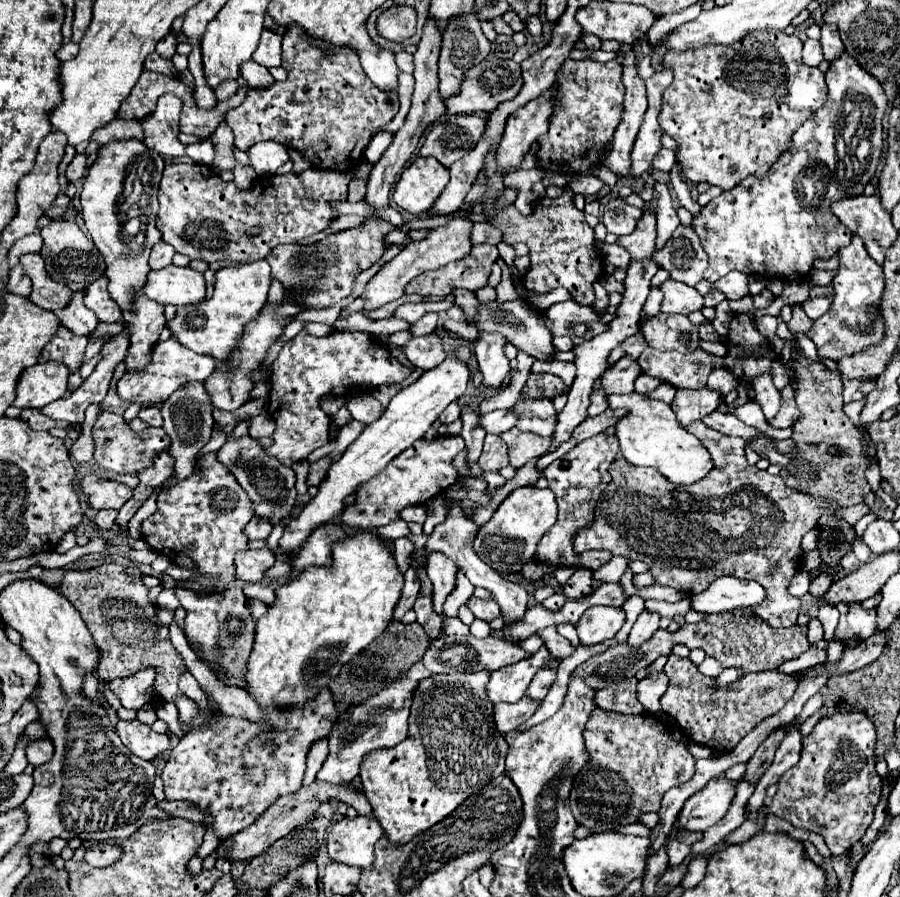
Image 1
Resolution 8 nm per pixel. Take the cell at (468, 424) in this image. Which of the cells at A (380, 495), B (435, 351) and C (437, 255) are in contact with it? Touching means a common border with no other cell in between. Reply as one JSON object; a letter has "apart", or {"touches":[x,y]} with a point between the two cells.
{"A":{"touches":[463,440]},"B":"apart","C":"apart"}

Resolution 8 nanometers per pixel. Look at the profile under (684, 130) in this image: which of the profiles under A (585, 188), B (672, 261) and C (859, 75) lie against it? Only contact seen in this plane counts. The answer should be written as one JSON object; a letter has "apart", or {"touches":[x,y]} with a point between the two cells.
{"A":"apart","B":"apart","C":{"touches":[790,139]}}

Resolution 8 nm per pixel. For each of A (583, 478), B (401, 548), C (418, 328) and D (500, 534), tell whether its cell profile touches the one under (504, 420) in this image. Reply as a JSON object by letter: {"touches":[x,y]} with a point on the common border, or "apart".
{"A":"apart","B":"apart","C":"apart","D":"apart"}

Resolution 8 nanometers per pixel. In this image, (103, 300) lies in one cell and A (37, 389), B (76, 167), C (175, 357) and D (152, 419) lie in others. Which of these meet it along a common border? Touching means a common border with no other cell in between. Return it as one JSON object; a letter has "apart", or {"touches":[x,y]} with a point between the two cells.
{"A":"apart","B":"apart","C":"apart","D":"apart"}

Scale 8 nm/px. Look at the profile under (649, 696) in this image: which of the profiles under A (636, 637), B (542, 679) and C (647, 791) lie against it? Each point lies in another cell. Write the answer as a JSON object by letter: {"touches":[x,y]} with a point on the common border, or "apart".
{"A":"apart","B":"apart","C":{"touches":[652,713]}}

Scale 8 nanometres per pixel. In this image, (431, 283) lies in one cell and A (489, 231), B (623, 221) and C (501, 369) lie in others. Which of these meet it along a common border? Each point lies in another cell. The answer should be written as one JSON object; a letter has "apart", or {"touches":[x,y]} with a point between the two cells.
{"A":{"touches":[485,243]},"B":"apart","C":"apart"}

